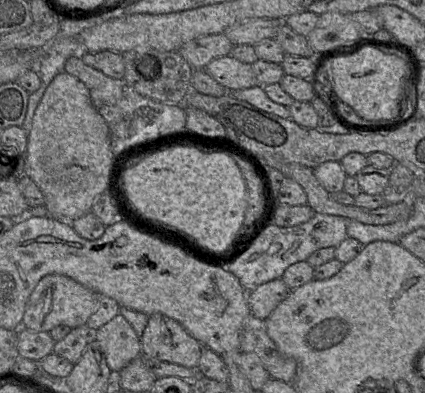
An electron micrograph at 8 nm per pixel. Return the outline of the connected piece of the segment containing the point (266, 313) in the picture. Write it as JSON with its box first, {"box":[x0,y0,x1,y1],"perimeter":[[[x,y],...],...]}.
{"box":[248,278,291,320],"perimeter":[[[282,278],[258,286],[254,291],[248,292],[251,313],[256,318],[266,320],[291,291]]]}

